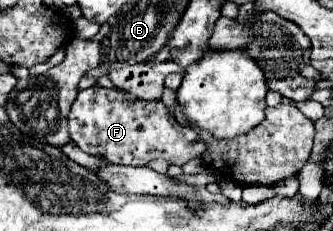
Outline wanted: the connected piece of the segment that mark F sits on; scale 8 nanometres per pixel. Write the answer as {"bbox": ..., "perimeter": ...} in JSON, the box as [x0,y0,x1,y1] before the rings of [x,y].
{"bbox":[69,86,207,166],"perimeter":[[[91,86],[77,94],[69,112],[69,134],[73,142],[87,154],[99,154],[111,164],[145,166],[155,158],[163,158],[169,164],[183,166],[191,158],[205,154],[207,144],[199,134],[175,122],[161,100],[143,102],[139,98],[127,98],[121,90],[107,90]]]}

